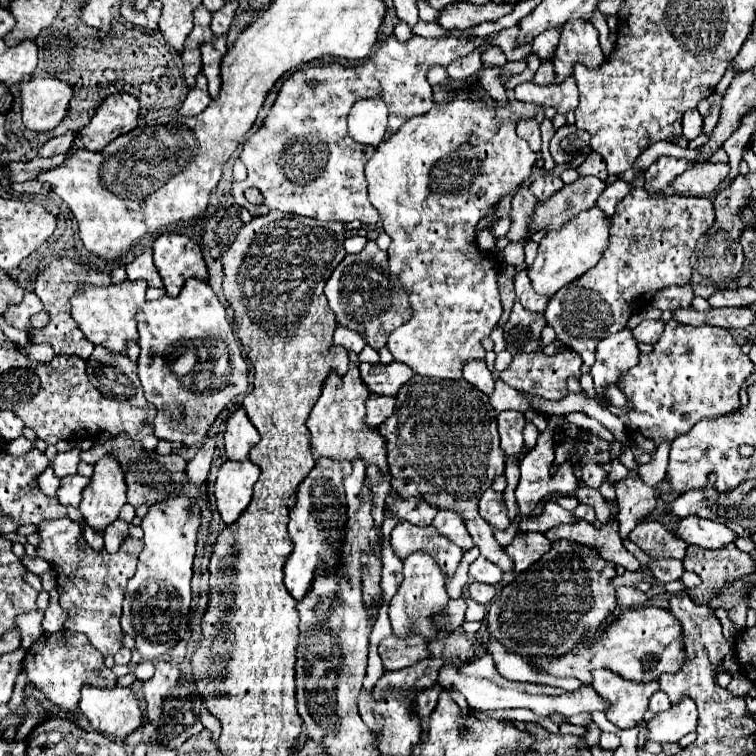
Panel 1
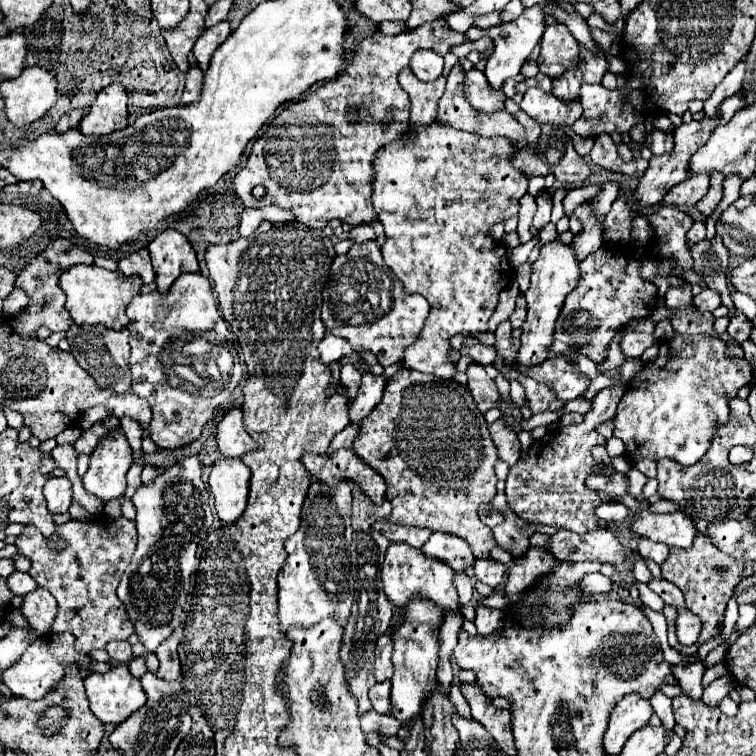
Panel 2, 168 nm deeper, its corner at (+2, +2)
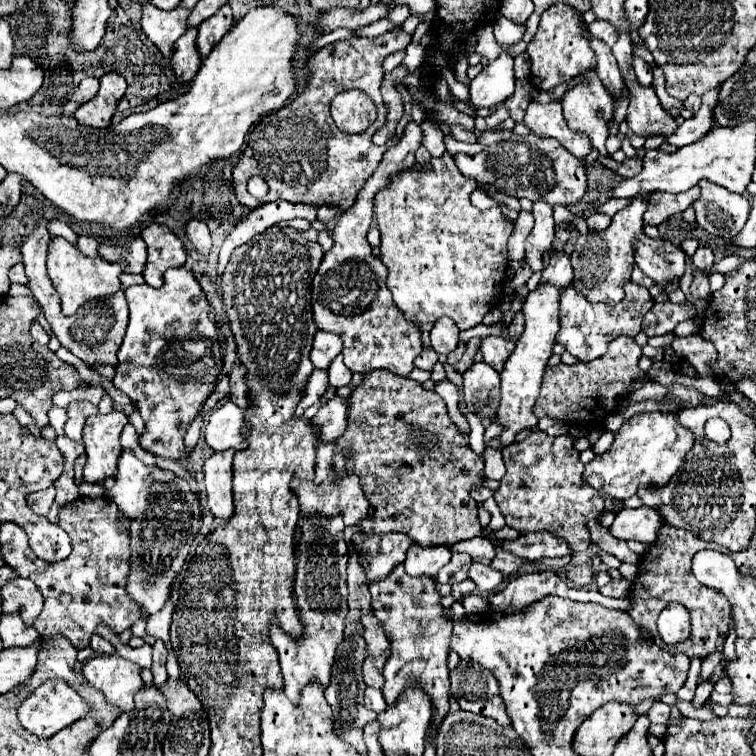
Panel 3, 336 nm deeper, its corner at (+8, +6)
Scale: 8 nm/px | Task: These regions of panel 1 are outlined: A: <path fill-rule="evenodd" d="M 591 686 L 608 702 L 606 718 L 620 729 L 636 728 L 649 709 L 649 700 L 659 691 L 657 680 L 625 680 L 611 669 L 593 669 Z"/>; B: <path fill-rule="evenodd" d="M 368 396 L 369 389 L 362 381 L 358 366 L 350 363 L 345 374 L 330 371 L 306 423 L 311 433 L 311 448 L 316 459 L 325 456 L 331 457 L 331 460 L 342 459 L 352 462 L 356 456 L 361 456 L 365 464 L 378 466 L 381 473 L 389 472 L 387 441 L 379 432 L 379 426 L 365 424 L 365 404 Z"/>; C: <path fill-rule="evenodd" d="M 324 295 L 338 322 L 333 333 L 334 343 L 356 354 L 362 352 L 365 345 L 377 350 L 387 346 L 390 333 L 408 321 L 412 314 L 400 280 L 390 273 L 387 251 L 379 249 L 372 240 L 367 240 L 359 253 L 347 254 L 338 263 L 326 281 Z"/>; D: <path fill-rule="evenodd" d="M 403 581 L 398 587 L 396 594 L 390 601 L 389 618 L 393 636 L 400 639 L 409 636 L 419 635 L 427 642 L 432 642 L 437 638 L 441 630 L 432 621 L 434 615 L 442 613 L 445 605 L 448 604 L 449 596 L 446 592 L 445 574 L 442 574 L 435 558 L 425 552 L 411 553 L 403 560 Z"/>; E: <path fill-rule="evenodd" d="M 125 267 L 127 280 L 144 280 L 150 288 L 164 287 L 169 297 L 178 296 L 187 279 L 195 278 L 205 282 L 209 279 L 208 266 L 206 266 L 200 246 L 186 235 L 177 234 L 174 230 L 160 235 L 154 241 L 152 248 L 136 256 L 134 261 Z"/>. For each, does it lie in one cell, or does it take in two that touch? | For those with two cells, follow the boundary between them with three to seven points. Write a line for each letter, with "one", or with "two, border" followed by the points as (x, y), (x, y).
A: one
B: one
C: two, border (338, 324), (352, 328), (367, 344)
D: one
E: two, border (152, 248), (153, 264), (157, 269), (163, 286)

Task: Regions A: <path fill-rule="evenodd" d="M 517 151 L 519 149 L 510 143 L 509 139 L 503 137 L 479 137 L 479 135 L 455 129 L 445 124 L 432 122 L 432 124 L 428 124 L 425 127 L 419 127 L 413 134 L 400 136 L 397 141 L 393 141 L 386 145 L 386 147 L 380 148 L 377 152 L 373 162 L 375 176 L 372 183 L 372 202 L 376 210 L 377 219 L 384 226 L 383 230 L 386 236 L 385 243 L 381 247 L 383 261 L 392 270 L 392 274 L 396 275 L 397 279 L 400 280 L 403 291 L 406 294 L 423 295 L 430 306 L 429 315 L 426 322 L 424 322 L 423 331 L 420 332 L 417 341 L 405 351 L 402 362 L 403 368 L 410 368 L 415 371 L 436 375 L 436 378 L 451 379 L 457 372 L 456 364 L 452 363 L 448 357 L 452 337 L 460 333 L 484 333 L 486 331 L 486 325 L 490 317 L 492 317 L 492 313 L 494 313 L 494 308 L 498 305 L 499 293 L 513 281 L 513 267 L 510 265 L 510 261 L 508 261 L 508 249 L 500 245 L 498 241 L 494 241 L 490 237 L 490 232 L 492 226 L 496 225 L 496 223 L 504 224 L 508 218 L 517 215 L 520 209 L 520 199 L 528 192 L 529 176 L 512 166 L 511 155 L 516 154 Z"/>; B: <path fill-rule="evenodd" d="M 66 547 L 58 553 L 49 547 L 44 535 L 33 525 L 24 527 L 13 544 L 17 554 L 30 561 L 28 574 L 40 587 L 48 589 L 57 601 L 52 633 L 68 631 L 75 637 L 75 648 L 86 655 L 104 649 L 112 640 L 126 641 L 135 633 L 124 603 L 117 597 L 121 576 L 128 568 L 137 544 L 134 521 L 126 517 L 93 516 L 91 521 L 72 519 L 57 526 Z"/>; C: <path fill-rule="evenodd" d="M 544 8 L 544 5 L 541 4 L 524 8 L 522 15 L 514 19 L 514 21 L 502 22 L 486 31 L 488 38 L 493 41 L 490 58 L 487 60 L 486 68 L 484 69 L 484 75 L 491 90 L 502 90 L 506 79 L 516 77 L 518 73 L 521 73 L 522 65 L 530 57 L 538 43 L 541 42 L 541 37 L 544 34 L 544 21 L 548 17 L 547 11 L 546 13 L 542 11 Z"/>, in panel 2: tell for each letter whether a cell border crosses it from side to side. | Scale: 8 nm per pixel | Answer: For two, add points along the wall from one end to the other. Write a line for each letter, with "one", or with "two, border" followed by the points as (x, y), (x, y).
A: one
B: one
C: one

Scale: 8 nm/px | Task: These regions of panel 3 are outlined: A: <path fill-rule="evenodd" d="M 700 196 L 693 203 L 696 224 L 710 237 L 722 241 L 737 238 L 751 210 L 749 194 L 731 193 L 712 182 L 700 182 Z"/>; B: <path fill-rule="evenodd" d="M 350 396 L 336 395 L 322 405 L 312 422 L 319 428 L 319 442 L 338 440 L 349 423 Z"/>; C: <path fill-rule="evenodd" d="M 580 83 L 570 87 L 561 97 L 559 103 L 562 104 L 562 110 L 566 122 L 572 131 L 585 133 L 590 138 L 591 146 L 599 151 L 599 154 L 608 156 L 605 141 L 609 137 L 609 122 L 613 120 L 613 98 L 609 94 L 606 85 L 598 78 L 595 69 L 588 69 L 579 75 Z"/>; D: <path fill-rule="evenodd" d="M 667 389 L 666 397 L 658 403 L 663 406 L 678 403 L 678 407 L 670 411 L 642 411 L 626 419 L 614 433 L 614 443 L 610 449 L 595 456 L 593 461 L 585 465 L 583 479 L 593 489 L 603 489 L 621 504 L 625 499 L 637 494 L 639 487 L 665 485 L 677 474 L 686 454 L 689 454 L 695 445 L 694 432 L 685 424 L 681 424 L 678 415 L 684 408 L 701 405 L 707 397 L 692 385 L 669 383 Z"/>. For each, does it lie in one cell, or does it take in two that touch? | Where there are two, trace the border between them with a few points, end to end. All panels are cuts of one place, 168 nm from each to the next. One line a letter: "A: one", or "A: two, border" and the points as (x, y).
A: one
B: one
C: one
D: one

